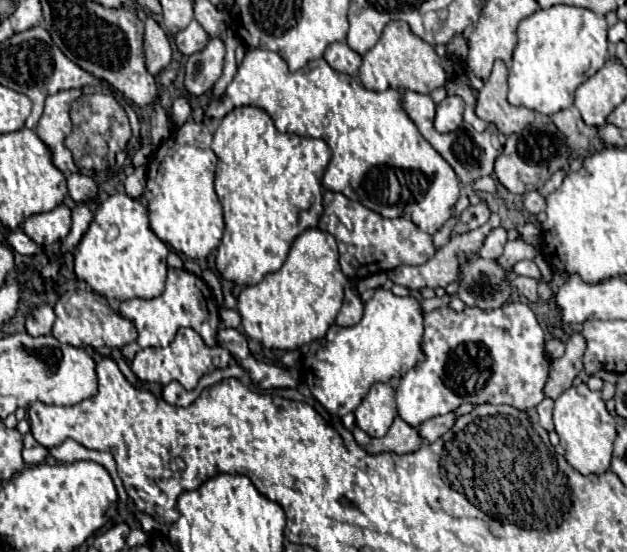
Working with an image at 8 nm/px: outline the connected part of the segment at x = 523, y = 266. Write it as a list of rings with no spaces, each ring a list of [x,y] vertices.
[[[518,261],[514,265],[514,273],[524,275],[524,277],[532,277],[532,279],[540,281],[540,271],[538,271],[538,267],[536,267],[534,261]]]

